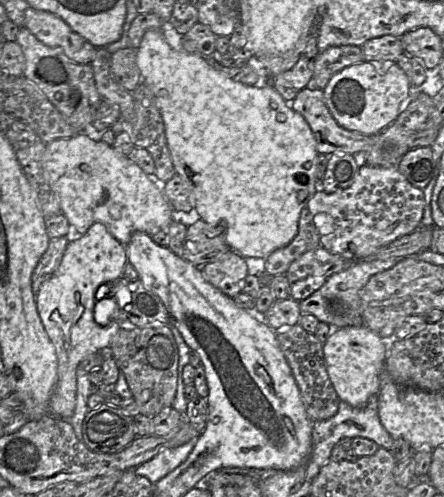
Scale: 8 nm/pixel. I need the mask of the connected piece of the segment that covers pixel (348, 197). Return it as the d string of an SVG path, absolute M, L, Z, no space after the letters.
M361 166L353 184L340 192L317 191L306 208L312 215L320 245L332 254L347 259L363 260L374 255L380 248L408 235L421 226L425 197L423 189L413 186L398 170L398 167Z

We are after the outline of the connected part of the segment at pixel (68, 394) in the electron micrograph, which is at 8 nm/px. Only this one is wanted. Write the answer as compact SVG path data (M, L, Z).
M95 223L82 237L69 241L59 266L53 275L40 286L35 297L37 311L58 358L57 383L49 400L50 415L62 419L72 417L76 406L76 370L79 363L91 353L107 351L119 331L118 321L111 321L105 326L98 325L94 320L94 306L96 301L102 298L102 292L108 290L106 285L120 280L127 262L126 246L112 236L103 224Z

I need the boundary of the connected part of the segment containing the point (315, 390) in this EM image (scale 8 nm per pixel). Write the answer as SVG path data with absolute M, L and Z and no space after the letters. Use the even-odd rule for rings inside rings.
M300 324L276 330L280 348L292 370L299 387L301 398L312 421L327 420L334 416L339 408L340 399L327 373L323 354L323 344Z

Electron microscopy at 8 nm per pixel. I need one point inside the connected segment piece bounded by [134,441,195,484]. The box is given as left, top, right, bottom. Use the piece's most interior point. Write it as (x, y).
(167, 460)

